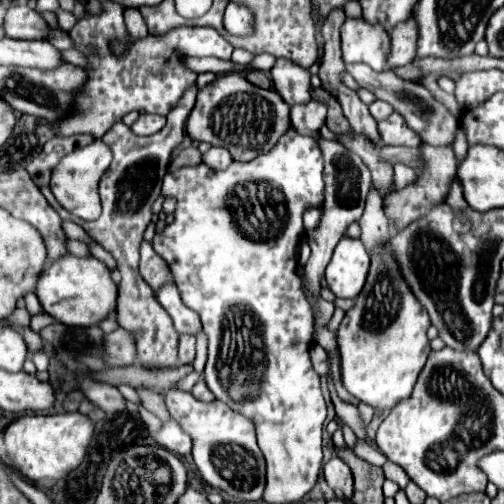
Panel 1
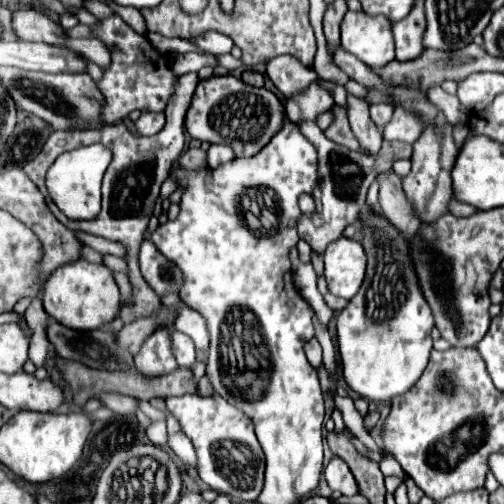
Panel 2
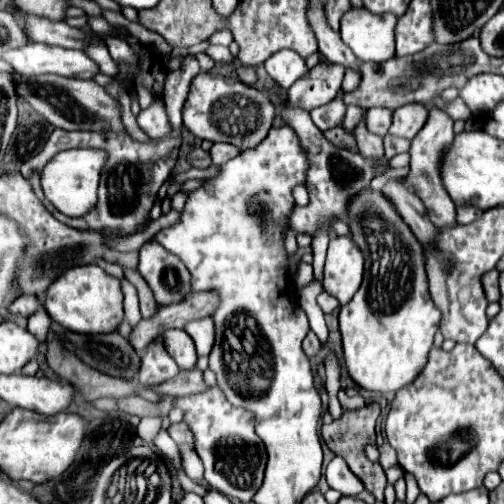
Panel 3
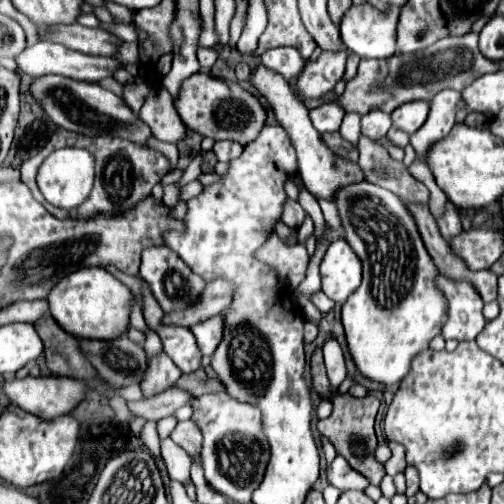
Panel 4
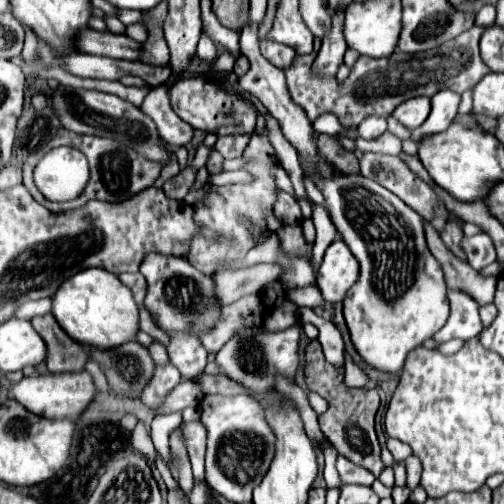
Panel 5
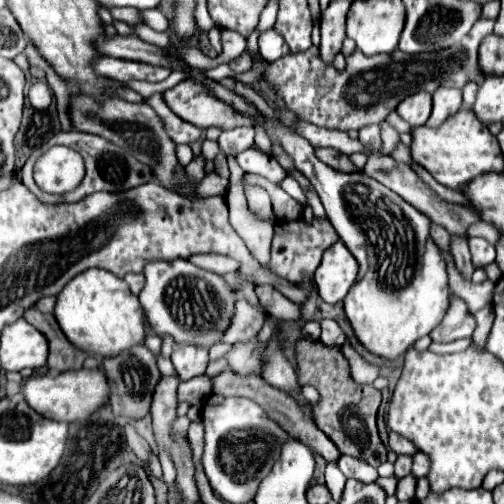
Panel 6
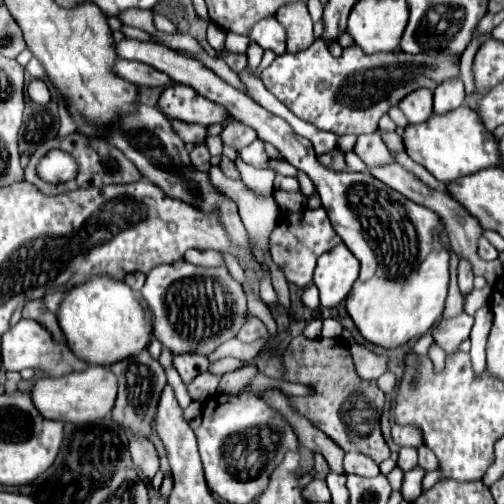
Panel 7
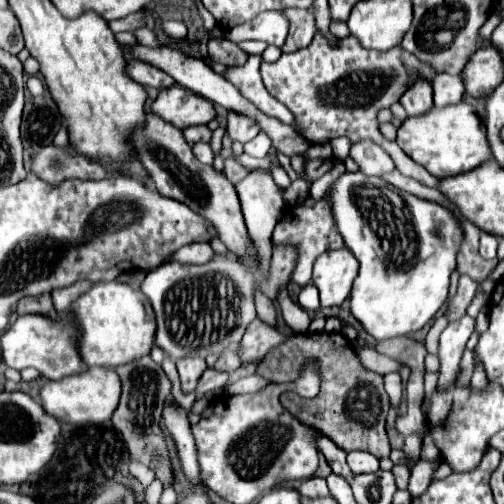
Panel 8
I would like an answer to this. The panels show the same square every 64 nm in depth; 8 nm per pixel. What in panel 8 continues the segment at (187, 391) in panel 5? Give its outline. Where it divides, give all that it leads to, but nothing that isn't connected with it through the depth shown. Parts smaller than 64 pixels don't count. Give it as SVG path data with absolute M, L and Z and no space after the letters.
M208 368L208 370L200 376L194 394L196 394L198 398L202 398L202 396L206 396L208 392L214 392L214 390L222 388L222 386L228 382L228 378L230 378L230 374L226 374L226 372L216 372L216 370Z

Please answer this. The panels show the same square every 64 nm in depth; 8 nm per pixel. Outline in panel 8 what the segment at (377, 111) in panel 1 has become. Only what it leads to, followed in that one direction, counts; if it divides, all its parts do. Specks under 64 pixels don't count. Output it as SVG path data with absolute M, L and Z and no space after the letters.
M360 140L352 144L350 156L360 164L360 172L368 176L380 176L394 168L394 162L388 152L384 152L380 144L372 144L372 140Z

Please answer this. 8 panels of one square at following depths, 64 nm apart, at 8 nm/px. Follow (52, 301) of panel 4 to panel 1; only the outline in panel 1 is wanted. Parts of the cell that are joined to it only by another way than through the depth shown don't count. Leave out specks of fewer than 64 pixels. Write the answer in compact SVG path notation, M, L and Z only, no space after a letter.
M64 254L46 264L36 284L36 296L44 312L66 326L92 326L104 320L116 308L116 292L118 290L110 278L110 270L94 256L78 258Z

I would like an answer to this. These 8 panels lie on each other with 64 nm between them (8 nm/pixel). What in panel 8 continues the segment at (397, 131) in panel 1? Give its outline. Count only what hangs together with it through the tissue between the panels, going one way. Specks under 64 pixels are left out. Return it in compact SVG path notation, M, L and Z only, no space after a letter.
M420 78L406 94L400 98L400 104L408 112L408 116L422 116L432 108L432 86Z

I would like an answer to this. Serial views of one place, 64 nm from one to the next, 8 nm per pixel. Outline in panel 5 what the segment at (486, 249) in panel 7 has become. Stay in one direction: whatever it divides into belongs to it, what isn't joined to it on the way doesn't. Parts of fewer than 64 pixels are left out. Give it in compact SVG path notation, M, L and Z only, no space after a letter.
M476 234L472 238L464 236L460 248L468 256L468 262L474 270L482 270L484 266L496 262L496 246L488 234Z

